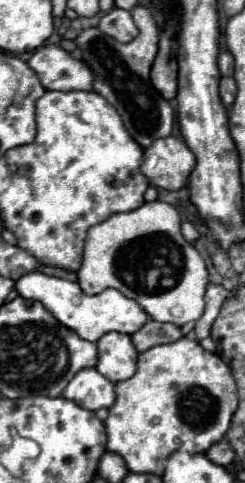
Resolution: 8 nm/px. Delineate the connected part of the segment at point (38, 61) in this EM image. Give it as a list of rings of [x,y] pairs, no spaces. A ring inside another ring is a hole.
[[[58,44],[36,48],[28,60],[28,66],[46,90],[92,90],[92,70],[84,62],[74,60]]]

